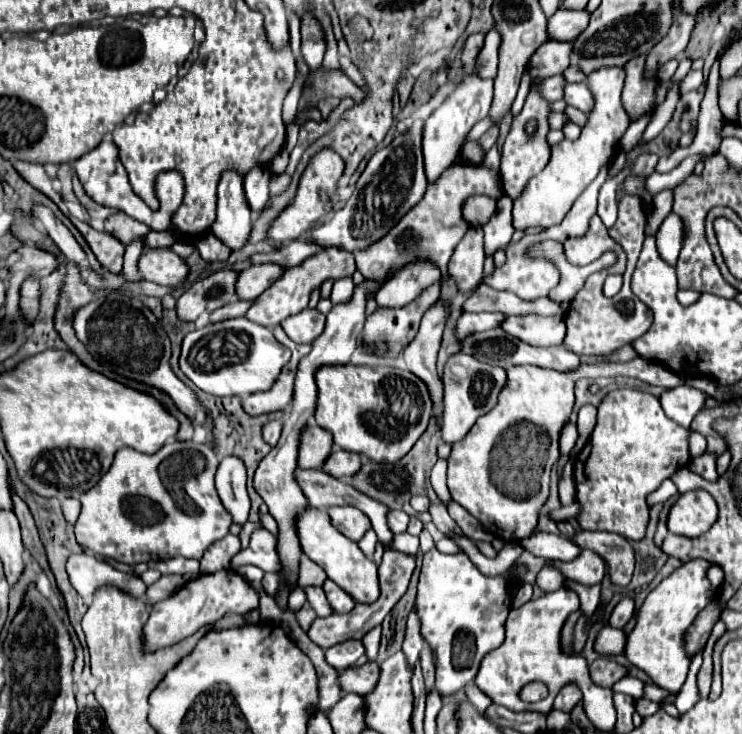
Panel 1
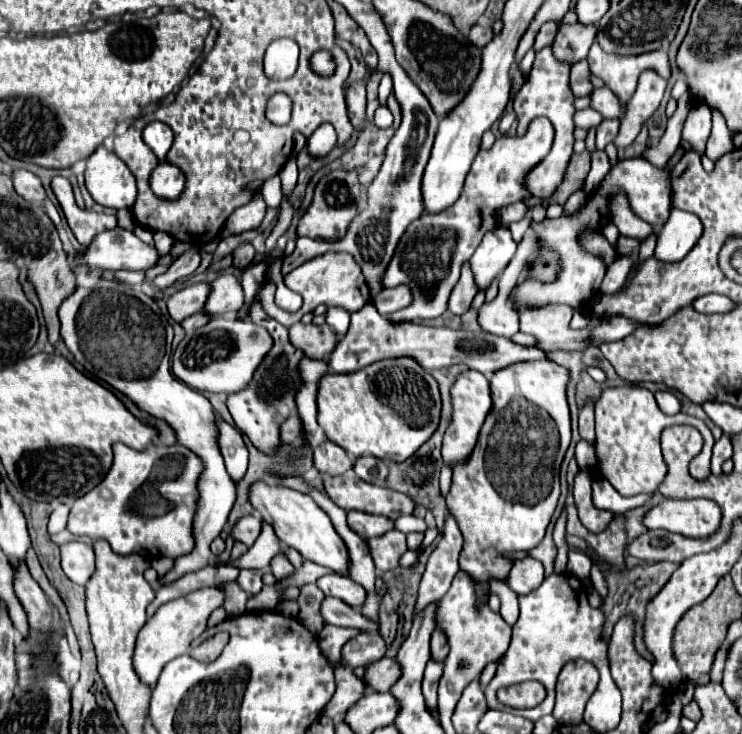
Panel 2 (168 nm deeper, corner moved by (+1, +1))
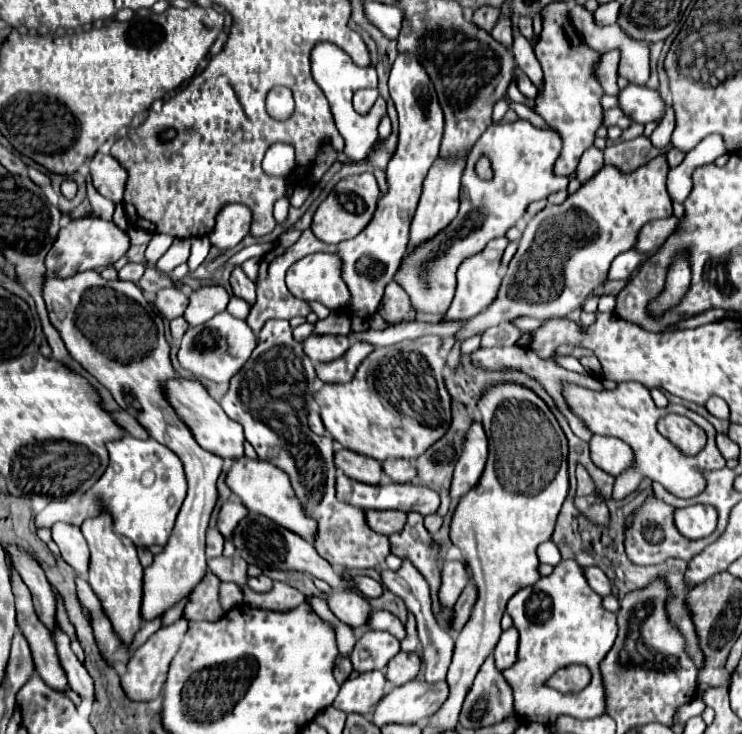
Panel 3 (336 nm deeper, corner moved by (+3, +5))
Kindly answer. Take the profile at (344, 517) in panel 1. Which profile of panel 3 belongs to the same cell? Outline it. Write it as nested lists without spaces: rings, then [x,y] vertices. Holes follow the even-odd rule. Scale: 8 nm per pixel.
[[[367,510],[365,512],[365,520],[371,526],[371,530],[391,536],[395,532],[399,532],[405,524],[407,514],[401,510]]]

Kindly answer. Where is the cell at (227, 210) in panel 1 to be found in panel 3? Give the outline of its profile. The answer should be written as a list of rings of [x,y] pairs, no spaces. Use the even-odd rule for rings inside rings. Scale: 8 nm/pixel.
[[[235,266],[235,270],[231,272],[231,288],[235,296],[247,300],[249,304],[255,304],[255,284],[247,278],[241,266]]]

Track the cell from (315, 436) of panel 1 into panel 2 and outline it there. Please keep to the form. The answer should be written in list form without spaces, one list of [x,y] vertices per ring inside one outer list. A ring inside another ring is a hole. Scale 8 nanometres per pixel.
[[[323,442],[317,450],[315,450],[315,468],[321,474],[329,474],[329,476],[339,476],[345,474],[347,470],[351,470],[355,466],[355,458],[351,458],[343,448],[339,448],[333,442]]]

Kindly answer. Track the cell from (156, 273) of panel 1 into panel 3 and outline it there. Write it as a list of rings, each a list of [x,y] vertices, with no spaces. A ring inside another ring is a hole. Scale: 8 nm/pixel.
[[[75,218],[67,226],[59,230],[59,236],[45,258],[45,266],[49,272],[59,274],[61,278],[69,278],[77,272],[91,268],[105,268],[123,258],[131,248],[129,234],[103,218]]]

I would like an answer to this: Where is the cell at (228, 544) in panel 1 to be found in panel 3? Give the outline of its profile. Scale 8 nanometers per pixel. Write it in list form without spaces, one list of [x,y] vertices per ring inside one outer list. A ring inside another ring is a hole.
[[[211,528],[211,530],[207,532],[205,550],[207,559],[215,558],[223,552],[223,540],[225,540],[225,538],[219,534],[217,528]]]

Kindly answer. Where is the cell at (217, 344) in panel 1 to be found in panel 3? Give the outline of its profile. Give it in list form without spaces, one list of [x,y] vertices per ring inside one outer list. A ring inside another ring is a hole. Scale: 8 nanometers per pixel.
[[[221,312],[203,326],[193,326],[185,332],[181,348],[177,352],[177,360],[181,368],[191,372],[193,376],[227,384],[233,378],[233,374],[241,370],[241,366],[247,362],[255,346],[257,346],[257,336],[249,328],[249,324],[245,320],[233,318],[229,312]]]

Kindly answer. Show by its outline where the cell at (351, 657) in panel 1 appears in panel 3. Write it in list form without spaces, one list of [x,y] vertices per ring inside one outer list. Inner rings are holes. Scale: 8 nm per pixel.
[[[367,630],[351,652],[351,662],[359,672],[383,670],[387,662],[399,652],[399,640],[387,632]]]

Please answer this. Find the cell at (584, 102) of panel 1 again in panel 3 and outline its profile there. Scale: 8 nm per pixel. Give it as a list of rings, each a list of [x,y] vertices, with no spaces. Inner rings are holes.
[[[629,84],[623,90],[619,90],[617,98],[619,98],[619,108],[633,122],[647,124],[647,122],[663,118],[665,102],[661,100],[661,96],[655,90],[647,86]]]

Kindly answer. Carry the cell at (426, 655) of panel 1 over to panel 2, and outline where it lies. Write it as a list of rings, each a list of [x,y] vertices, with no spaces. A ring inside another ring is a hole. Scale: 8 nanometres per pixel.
[[[433,632],[433,638],[431,638],[431,656],[437,658],[437,660],[441,660],[441,658],[445,660],[447,652],[449,652],[447,636],[443,632]]]

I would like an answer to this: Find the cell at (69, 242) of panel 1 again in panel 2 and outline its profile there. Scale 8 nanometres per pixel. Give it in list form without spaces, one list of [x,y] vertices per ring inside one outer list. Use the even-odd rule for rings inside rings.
[[[17,168],[17,170],[13,170],[11,180],[13,180],[13,186],[15,186],[17,194],[21,194],[27,202],[37,202],[37,204],[45,202],[45,198],[47,198],[45,188],[33,172]]]

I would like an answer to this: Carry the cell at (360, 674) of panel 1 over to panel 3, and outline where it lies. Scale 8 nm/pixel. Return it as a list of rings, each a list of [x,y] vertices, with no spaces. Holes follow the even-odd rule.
[[[399,652],[389,664],[387,664],[387,672],[385,678],[391,686],[401,686],[409,680],[413,680],[417,676],[421,668],[421,658],[417,654],[411,652]]]

